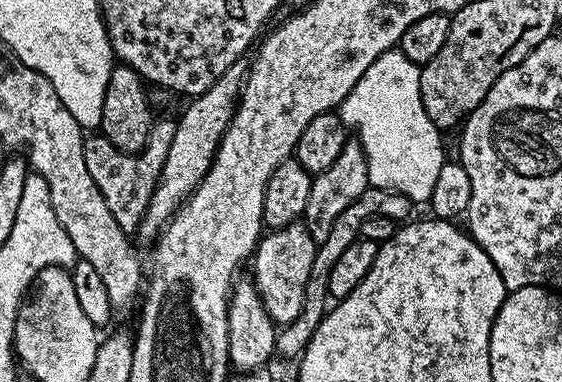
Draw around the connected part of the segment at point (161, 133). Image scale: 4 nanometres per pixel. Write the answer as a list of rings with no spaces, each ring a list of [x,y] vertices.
[[[158,118],[147,137],[147,145],[136,155],[115,149],[115,145],[111,145],[111,141],[107,141],[100,133],[90,134],[86,138],[83,161],[87,161],[87,173],[91,173],[91,181],[99,185],[99,193],[103,193],[103,201],[107,201],[107,209],[111,209],[111,217],[115,217],[115,225],[119,225],[119,229],[133,233],[140,225],[143,197],[155,193],[157,182],[163,173],[163,161],[167,161],[171,141],[175,141],[176,128],[176,122],[172,118]]]

